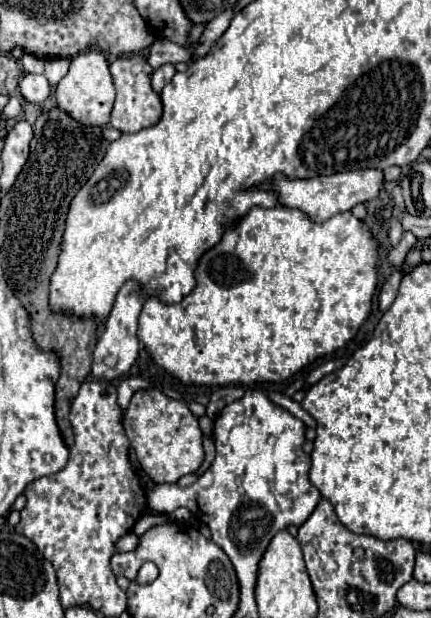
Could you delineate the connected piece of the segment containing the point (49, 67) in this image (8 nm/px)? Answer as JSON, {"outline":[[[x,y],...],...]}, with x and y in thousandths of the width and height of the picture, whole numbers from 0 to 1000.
{"outline":[[[107,94],[102,104],[107,104],[102,123],[111,126],[111,133],[116,133],[121,139],[130,139],[130,136],[139,133],[139,126],[158,117],[162,94]]]}

